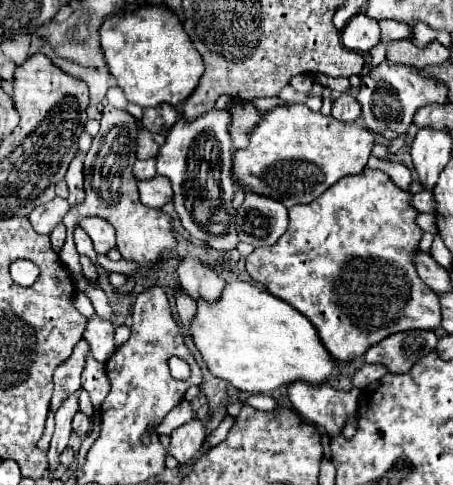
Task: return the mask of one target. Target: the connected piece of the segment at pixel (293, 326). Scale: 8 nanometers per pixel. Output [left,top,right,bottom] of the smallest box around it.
[192,283,340,393]

